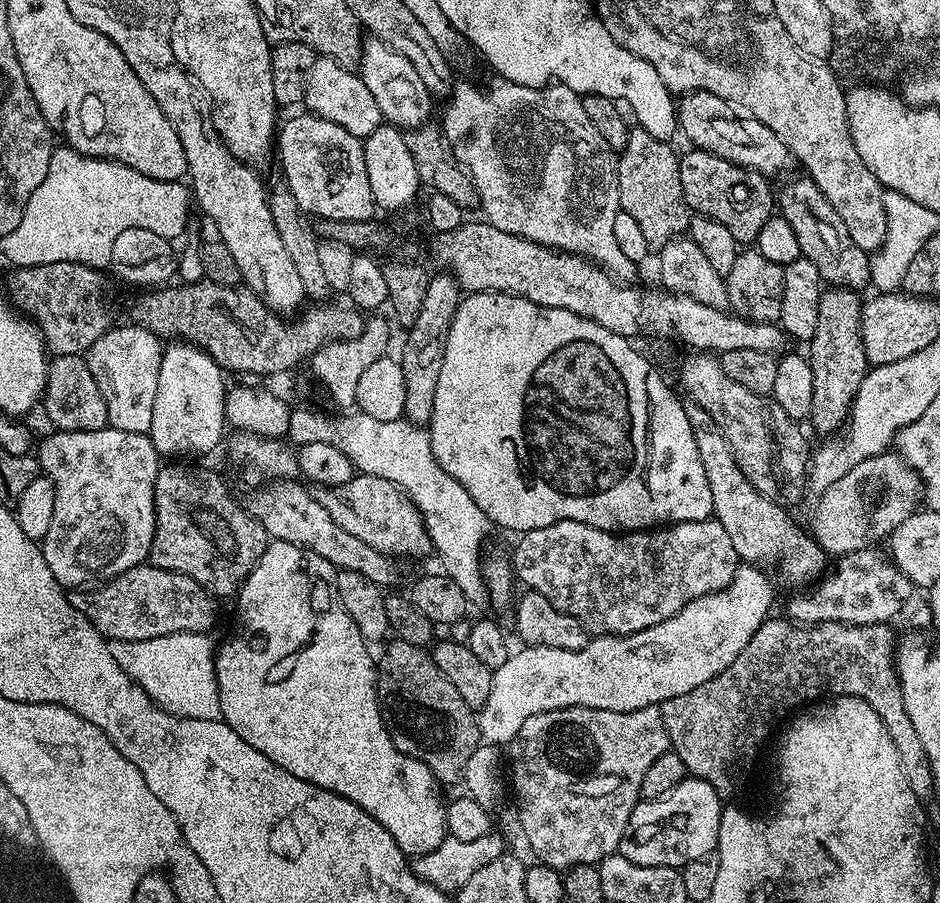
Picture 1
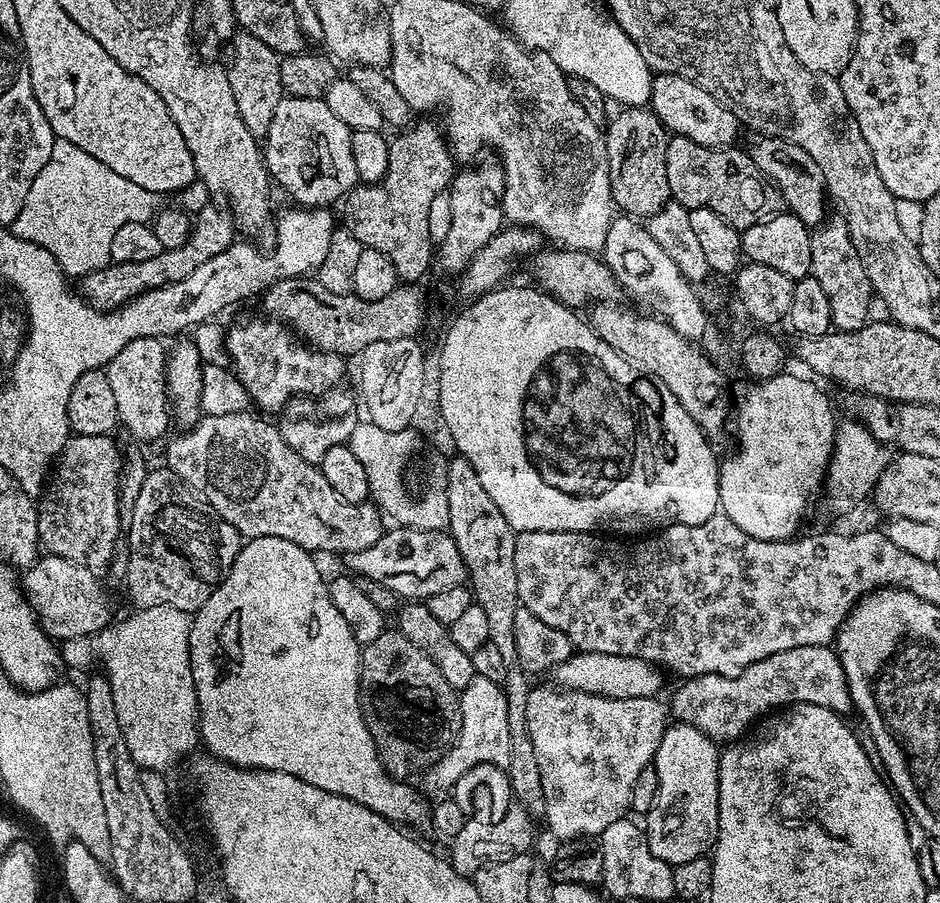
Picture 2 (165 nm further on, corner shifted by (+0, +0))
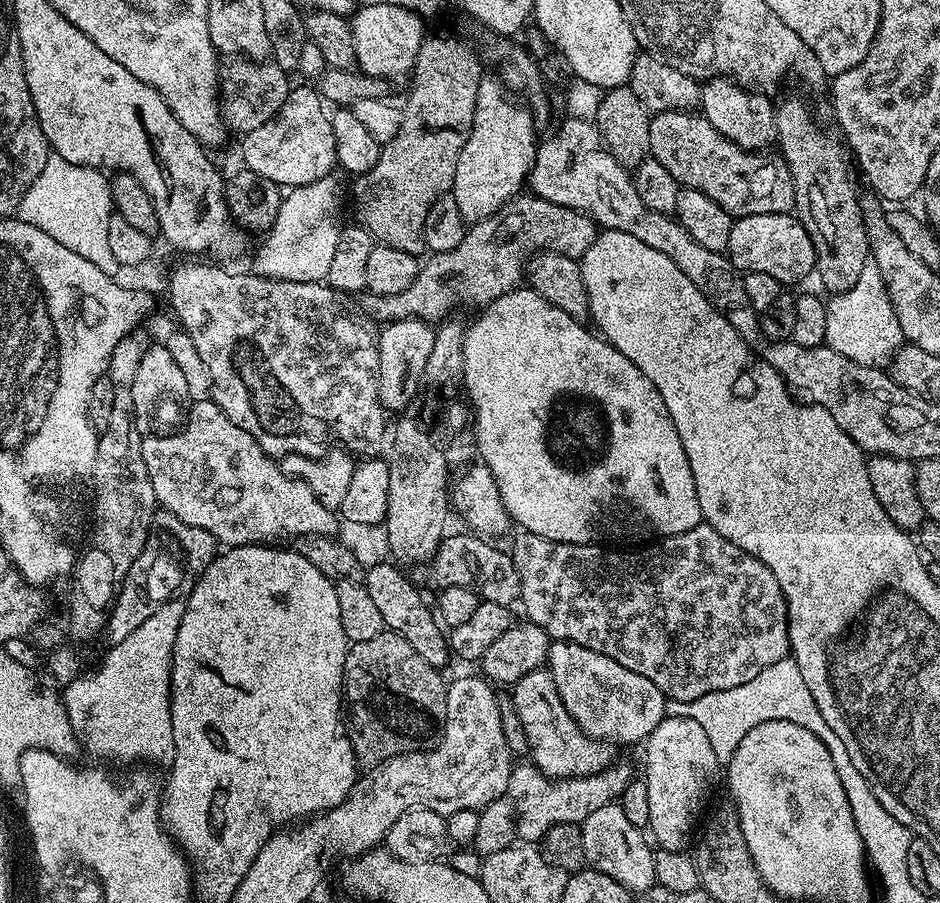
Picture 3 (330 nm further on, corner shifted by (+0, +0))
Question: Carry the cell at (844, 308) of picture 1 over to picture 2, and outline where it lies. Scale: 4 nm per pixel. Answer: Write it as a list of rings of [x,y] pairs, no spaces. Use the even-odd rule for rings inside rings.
[[[839,214],[829,215],[823,224],[817,224],[811,229],[811,234],[810,275],[818,278],[818,283],[826,293],[832,328],[842,332],[858,330],[863,324],[869,323],[868,311],[874,293],[870,278],[866,274],[866,266],[862,266],[862,258],[858,258],[858,250],[854,250],[854,242],[850,238],[850,230],[844,217]]]

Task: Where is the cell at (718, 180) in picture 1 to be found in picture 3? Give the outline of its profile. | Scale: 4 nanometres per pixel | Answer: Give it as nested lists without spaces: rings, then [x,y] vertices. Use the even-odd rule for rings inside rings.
[[[695,111],[687,112],[658,112],[650,119],[650,146],[648,147],[651,159],[662,162],[670,174],[680,184],[681,188],[702,190],[706,198],[714,198],[722,210],[726,210],[734,218],[753,216],[754,214],[788,214],[796,207],[794,198],[794,178],[786,166],[783,156],[773,154],[768,156],[764,152],[747,152],[742,146],[730,142],[703,114]]]

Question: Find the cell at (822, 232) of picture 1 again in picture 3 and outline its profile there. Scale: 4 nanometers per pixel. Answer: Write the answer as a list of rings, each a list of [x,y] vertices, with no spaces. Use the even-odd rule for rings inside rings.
[[[715,76],[713,80],[700,84],[699,111],[710,122],[710,126],[714,126],[718,134],[730,138],[730,142],[742,146],[747,152],[764,152],[764,144],[777,143],[778,126],[773,101],[768,101],[760,92],[763,91],[737,84],[727,76]]]

